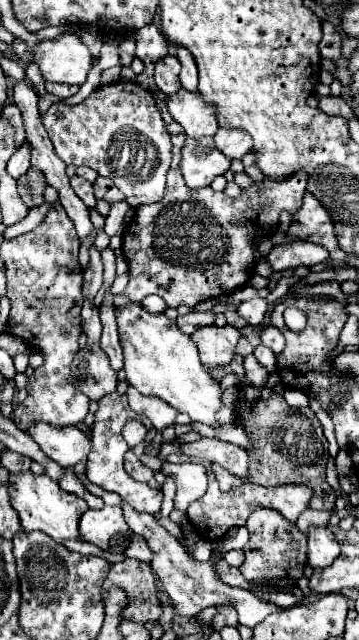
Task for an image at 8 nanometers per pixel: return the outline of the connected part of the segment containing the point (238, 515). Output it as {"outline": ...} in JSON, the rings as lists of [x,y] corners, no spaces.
{"outline":[[[209,469],[209,489],[203,495],[203,499],[195,501],[189,505],[187,509],[187,519],[189,523],[199,531],[199,535],[203,535],[203,539],[221,539],[231,527],[239,527],[245,525],[245,521],[249,519],[249,515],[259,509],[259,507],[267,507],[267,509],[275,509],[279,511],[287,521],[295,523],[299,513],[309,509],[309,499],[311,499],[311,489],[307,489],[305,485],[281,485],[281,487],[259,487],[259,485],[251,485],[245,483],[229,493],[219,491],[219,483],[213,475],[213,471]]]}

